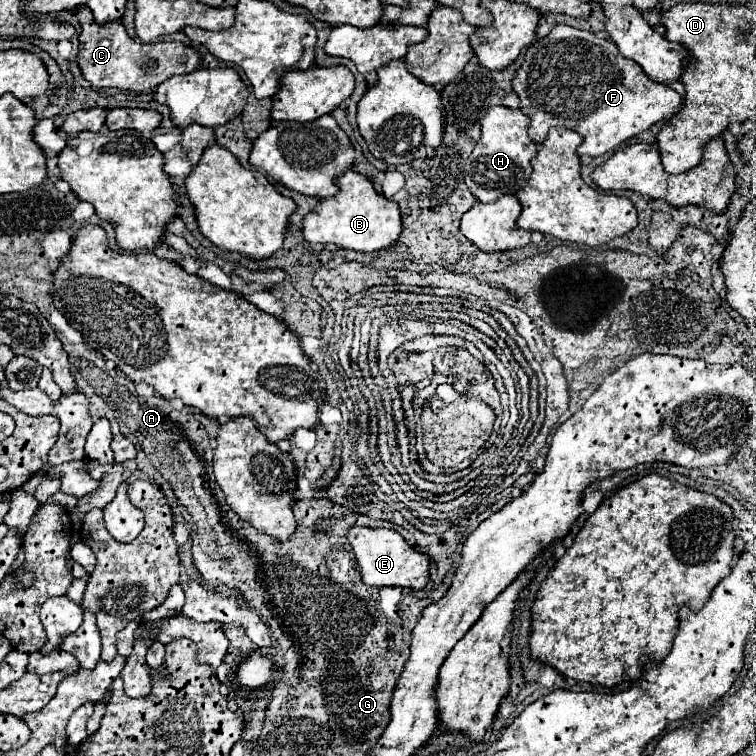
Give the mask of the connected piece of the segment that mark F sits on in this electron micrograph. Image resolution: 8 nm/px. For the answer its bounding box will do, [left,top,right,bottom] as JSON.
[512,25,682,157]

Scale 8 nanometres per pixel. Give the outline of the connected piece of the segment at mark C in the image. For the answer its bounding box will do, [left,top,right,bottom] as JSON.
[76,7,200,91]

